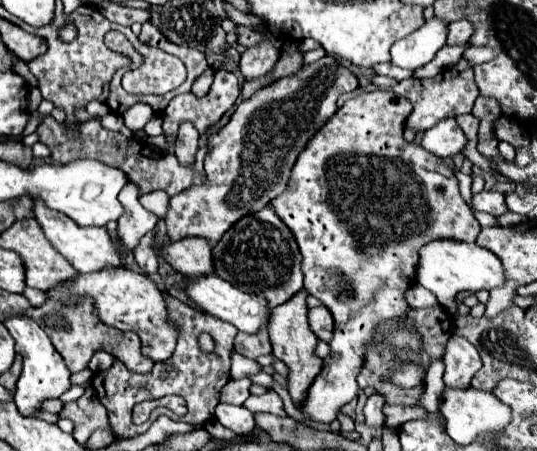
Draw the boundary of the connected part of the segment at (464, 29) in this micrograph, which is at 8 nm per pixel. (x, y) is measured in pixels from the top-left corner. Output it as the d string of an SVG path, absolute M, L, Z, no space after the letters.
M458 20L458 22L450 22L448 24L448 46L462 46L468 42L468 38L472 36L472 24L468 20Z

